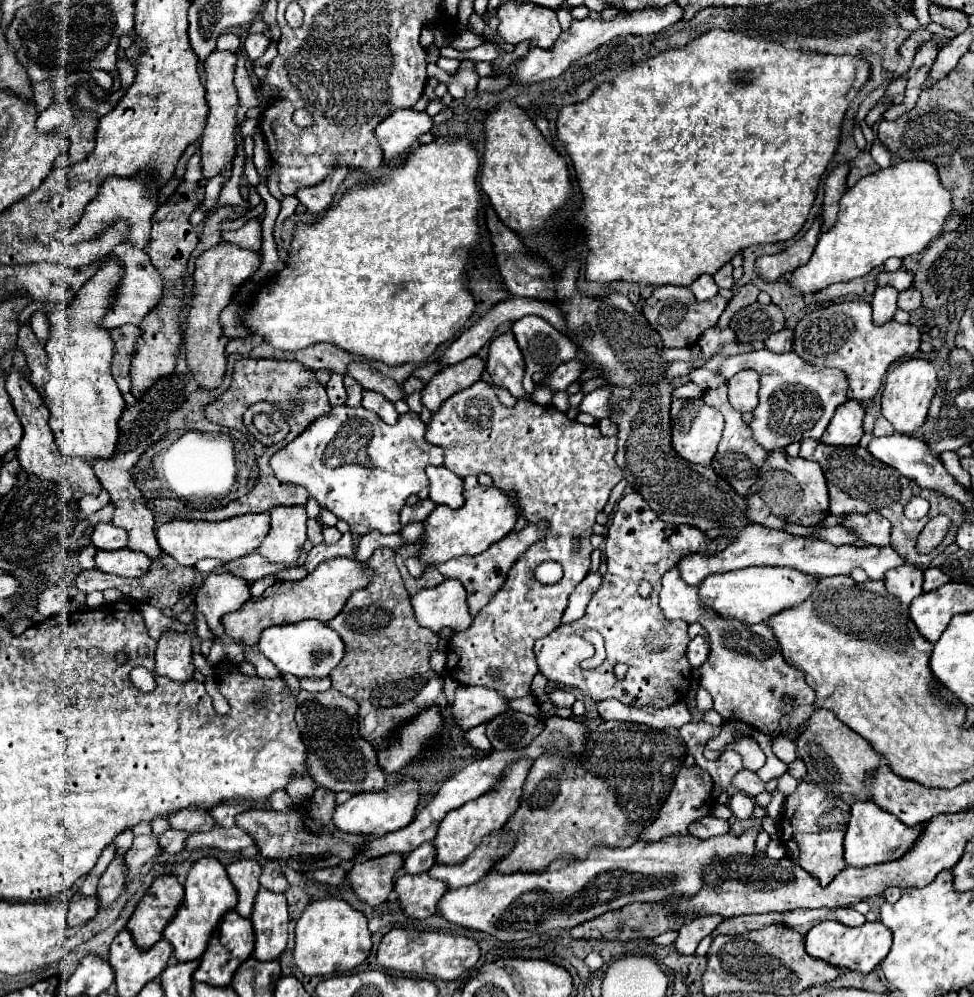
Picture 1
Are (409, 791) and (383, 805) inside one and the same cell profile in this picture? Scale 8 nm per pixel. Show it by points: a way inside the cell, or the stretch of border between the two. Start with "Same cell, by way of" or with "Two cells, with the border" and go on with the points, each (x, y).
Same cell, by way of (399, 808)

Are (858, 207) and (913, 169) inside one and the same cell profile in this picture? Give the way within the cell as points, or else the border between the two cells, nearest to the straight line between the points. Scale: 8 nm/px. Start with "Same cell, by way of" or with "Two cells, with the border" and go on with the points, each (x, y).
Same cell, by way of (887, 189)

